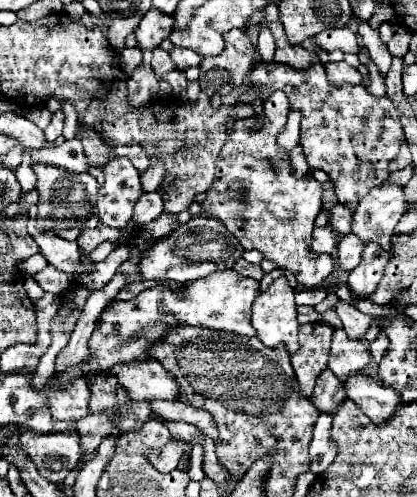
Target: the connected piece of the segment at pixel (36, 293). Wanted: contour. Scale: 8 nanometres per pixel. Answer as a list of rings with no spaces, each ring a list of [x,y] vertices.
[[[25,277],[25,291],[27,291],[27,295],[29,295],[33,301],[39,301],[39,299],[45,295],[45,291],[35,283],[33,277]]]

